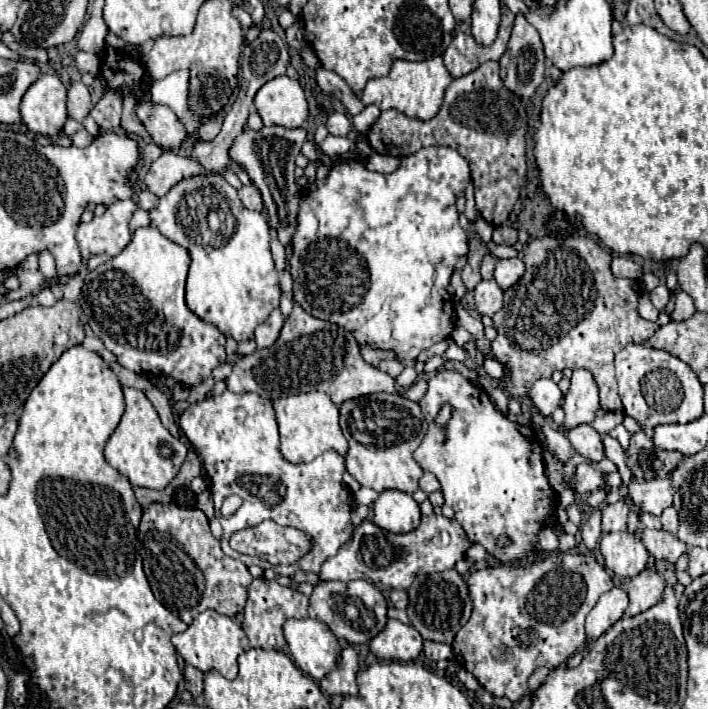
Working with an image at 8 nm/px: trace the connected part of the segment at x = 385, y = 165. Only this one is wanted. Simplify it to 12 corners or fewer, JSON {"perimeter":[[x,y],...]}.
{"perimeter":[[371,153],[365,165],[377,173],[393,173],[399,159]]}

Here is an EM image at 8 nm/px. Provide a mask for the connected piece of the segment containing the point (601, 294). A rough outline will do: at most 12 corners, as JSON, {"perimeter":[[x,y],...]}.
{"perimeter":[[539,237],[493,315],[509,395],[657,329],[591,237]]}

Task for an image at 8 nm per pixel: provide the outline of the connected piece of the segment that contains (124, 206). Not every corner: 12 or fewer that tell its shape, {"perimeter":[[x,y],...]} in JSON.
{"perimeter":[[131,199],[79,225],[81,257],[117,255],[129,241]]}

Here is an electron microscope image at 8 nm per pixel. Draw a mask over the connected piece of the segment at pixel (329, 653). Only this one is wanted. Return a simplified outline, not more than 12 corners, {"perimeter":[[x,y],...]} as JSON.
{"perimeter":[[311,617],[287,619],[291,659],[319,681],[333,671],[341,643]]}

